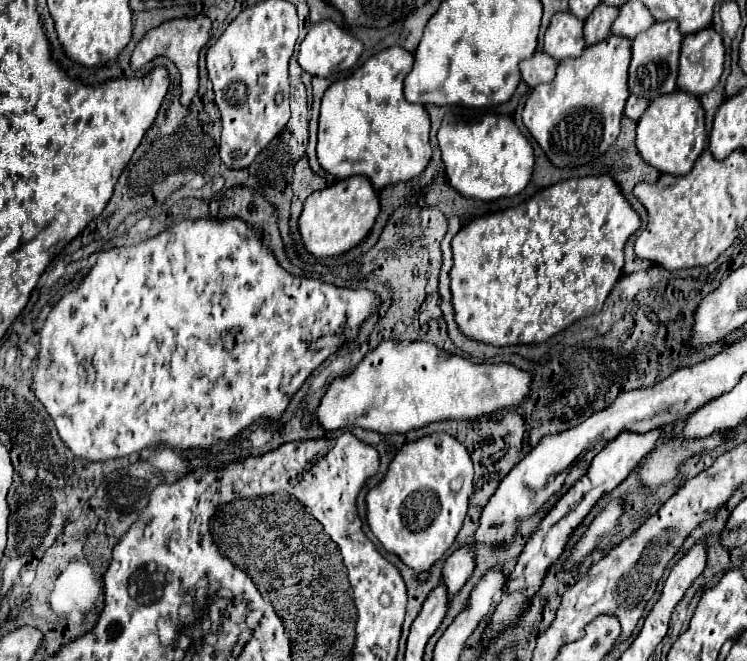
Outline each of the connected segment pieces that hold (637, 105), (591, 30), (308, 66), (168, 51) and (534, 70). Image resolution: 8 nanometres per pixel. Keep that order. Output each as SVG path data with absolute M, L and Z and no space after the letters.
M630 95L628 101L626 101L626 109L624 109L624 115L638 121L642 117L642 113L646 111L648 107L648 99L642 99L638 95Z
M600 3L592 11L592 15L586 19L586 25L584 25L586 45L594 45L594 43L606 39L610 35L610 27L612 27L616 17L618 17L618 7Z
M332 19L310 25L304 41L300 43L298 63L300 67L316 77L328 77L338 65L350 69L364 45L350 31L338 27Z
M204 15L166 21L154 29L150 29L138 41L138 45L132 53L132 67L140 69L144 63L154 59L156 55L170 57L182 75L182 101L184 101L184 105L190 105L190 99L196 95L196 89L198 89L198 57L200 57L202 47L208 43L208 39L210 39L210 19Z
M536 51L530 59L524 59L520 63L520 73L528 87L536 87L540 83L550 83L556 75L556 67L558 67L556 59L544 55L542 51Z

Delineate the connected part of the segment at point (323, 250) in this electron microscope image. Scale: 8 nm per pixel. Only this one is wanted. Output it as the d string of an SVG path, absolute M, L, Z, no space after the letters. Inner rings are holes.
M354 175L322 191L312 193L304 201L304 209L300 215L300 235L306 249L312 255L316 257L340 255L356 247L370 233L378 213L380 213L380 203L370 179L364 175Z

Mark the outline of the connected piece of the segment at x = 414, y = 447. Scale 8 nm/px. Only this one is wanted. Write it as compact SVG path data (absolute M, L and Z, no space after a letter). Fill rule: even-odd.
M436 433L414 443L406 443L390 463L390 469L382 483L366 495L368 505L368 525L374 537L382 543L388 553L394 553L404 565L414 569L416 573L428 571L454 543L466 511L468 501L474 491L474 471L470 453L462 443L446 433Z

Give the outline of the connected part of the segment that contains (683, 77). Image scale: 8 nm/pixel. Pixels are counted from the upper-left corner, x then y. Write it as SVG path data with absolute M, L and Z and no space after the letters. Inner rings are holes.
M712 27L686 35L680 53L678 89L692 95L704 95L712 91L712 87L716 87L720 81L724 59L726 49L722 37Z

